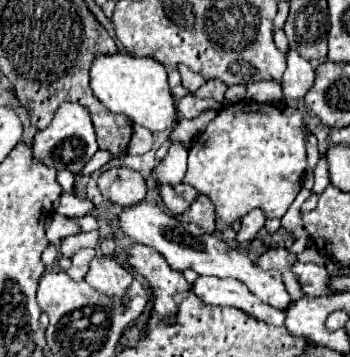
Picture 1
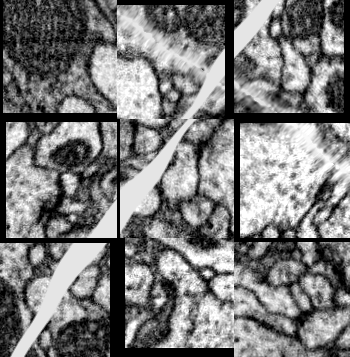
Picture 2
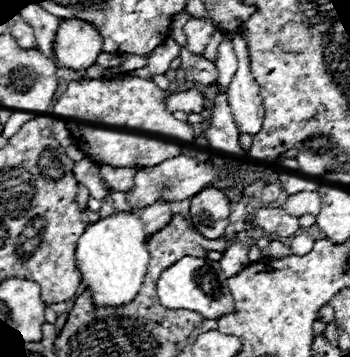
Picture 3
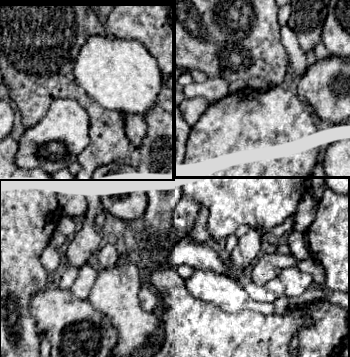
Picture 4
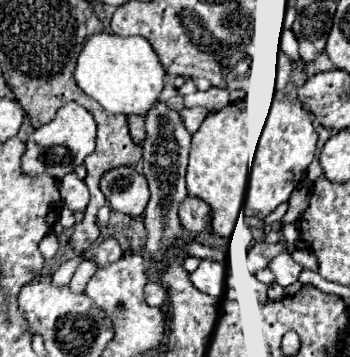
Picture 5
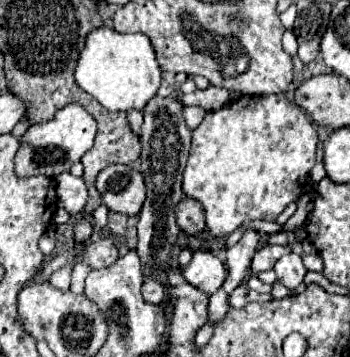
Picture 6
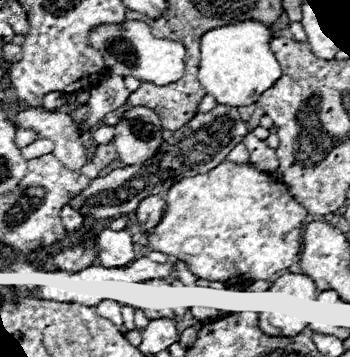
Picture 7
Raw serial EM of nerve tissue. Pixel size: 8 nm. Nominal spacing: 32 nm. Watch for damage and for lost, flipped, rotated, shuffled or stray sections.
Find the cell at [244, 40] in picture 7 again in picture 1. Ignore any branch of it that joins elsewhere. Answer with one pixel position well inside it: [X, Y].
[136, 87]

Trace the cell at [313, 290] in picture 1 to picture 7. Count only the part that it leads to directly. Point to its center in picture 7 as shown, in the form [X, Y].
[158, 337]

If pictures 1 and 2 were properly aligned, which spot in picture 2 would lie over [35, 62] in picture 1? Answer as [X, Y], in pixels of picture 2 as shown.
[36, 54]

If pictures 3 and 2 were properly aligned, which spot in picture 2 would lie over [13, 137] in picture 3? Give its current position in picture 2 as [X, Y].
[274, 41]

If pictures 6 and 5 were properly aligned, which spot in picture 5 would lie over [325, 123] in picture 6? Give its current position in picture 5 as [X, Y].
[326, 122]

